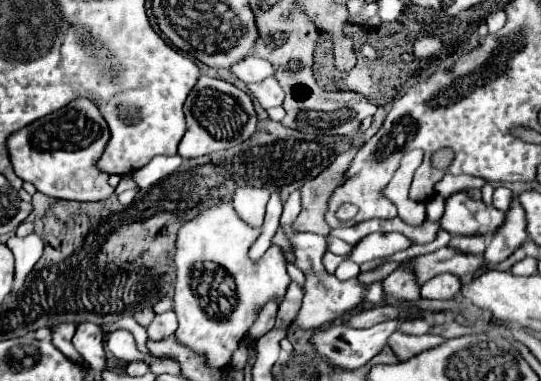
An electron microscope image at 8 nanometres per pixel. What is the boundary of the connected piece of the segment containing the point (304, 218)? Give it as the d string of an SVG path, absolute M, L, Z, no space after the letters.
M358 149L340 153L330 167L326 167L316 179L312 179L310 183L306 183L300 189L302 191L302 213L296 217L296 221L292 225L294 231L320 233L320 235L330 233L330 227L324 219L326 203L328 203L330 191L334 191L334 187L338 187L338 183L342 183L342 173L350 165L350 159L356 155L356 151Z

